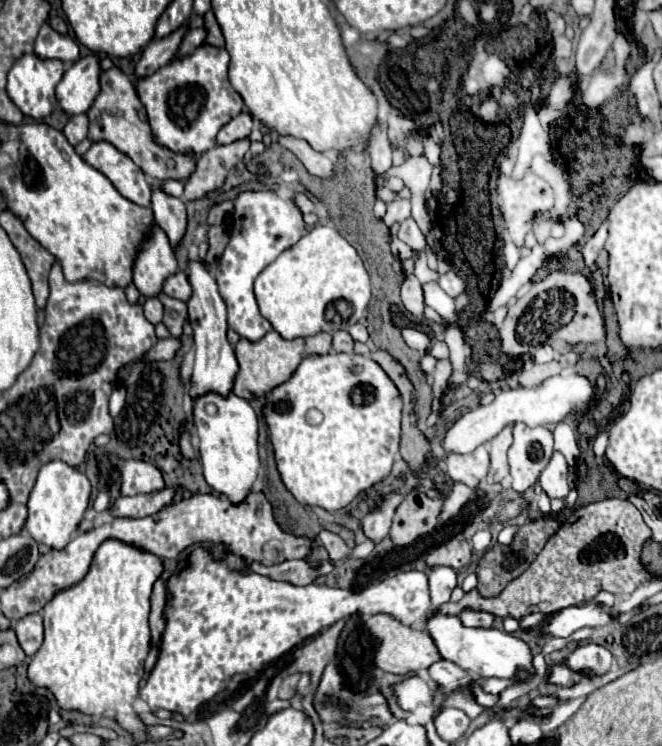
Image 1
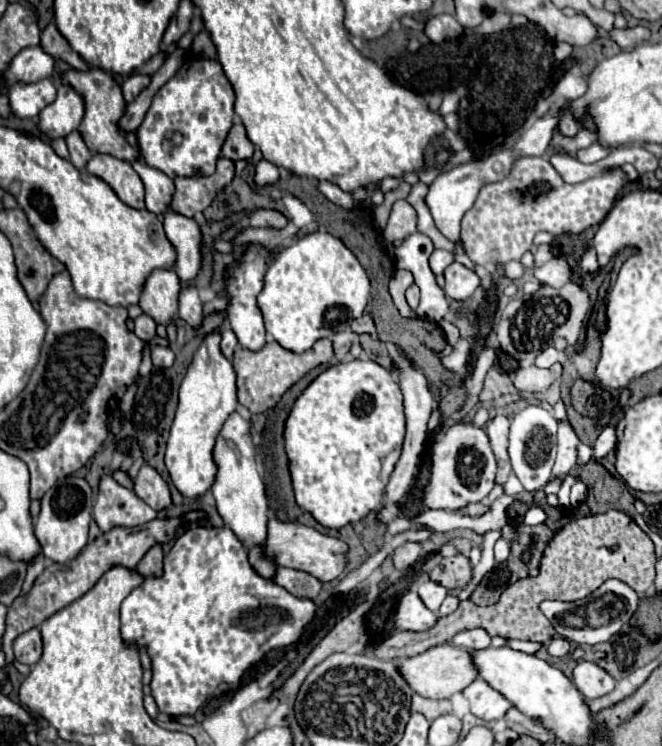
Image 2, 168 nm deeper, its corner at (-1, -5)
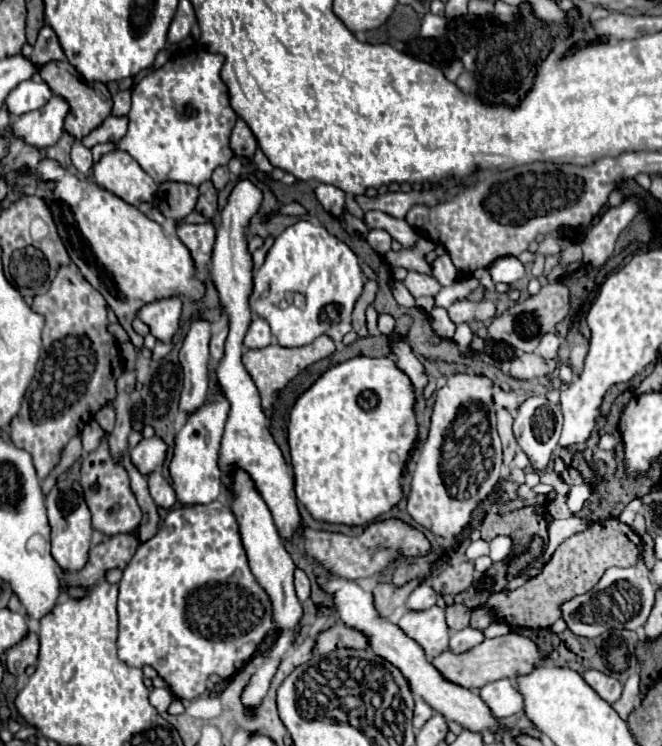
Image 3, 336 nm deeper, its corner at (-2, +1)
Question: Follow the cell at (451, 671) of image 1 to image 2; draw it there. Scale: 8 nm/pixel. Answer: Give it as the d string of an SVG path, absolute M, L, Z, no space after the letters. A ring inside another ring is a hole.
M477 677L461 693L463 693L463 697L469 699L471 713L485 721L501 719L507 713L507 709L511 707L511 703L499 691L489 687L481 677Z

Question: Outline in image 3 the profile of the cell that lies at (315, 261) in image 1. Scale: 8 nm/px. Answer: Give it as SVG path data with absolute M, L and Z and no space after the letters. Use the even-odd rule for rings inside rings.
M298 221L276 237L262 267L254 273L250 309L266 319L278 345L302 347L352 313L362 285L364 275L350 247L330 235L322 225Z

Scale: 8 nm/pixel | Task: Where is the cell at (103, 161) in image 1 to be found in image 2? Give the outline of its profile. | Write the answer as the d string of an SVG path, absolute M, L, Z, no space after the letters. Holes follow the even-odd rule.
M95 153L87 163L87 171L91 175L101 177L129 207L145 209L143 181L137 175L137 171L131 167L131 163L115 159L111 155Z

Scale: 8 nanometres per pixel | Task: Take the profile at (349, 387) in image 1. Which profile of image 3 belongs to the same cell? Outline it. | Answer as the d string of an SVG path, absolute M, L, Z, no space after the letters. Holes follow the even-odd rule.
M354 357L330 367L304 391L288 423L288 443L296 475L296 497L316 521L368 525L402 499L402 471L418 437L418 393L410 377L388 357Z

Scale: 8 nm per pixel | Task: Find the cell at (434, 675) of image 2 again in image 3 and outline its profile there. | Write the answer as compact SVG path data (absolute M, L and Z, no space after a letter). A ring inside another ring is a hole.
M508 633L496 639L484 639L478 647L462 655L450 655L450 651L446 651L438 655L438 659L434 659L432 663L452 683L458 683L466 689L480 689L486 683L492 683L496 679L516 679L520 675L528 675L544 661L546 661L546 655L540 651L540 647L532 639L518 633Z

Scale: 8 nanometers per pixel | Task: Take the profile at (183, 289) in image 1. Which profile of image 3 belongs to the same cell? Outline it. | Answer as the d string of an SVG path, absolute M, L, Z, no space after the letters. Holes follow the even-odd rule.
M208 321L192 323L178 355L184 369L184 389L180 395L180 409L186 415L198 411L208 397L210 389L208 343L210 343L210 323Z

